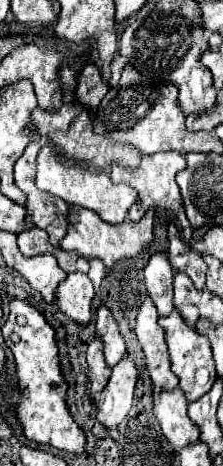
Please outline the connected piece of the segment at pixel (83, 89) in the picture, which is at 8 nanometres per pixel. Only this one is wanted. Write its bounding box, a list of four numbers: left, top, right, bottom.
[74,63,110,109]

